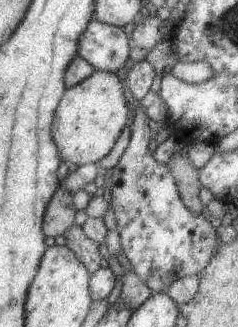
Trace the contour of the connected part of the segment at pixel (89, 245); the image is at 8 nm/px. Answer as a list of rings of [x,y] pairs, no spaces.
[[[73,225],[63,233],[62,237],[65,239],[65,246],[75,254],[89,275],[100,268],[99,262],[102,259],[99,255],[98,245],[87,239],[79,226]]]

